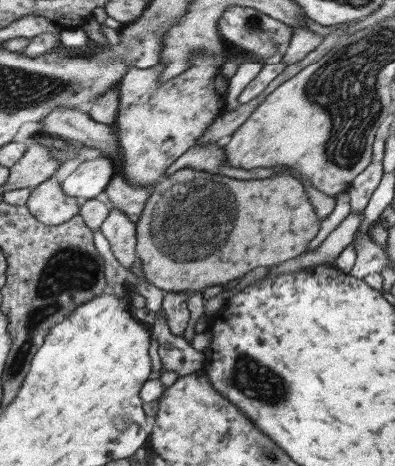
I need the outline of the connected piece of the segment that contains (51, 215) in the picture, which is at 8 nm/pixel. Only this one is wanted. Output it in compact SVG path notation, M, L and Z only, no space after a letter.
M54 178L32 189L26 206L45 225L61 225L79 215L82 200L65 195Z

